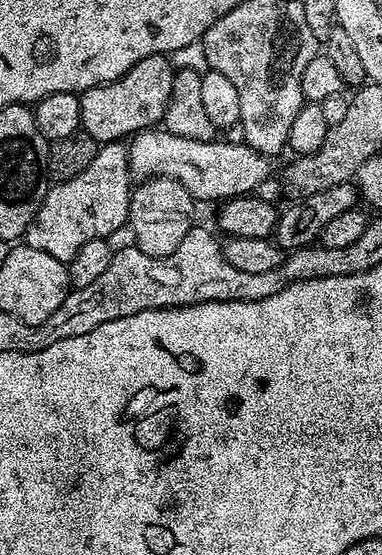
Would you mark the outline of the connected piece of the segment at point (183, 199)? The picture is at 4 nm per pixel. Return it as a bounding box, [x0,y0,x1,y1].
[127,176,195,258]

